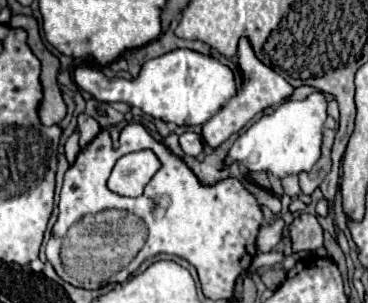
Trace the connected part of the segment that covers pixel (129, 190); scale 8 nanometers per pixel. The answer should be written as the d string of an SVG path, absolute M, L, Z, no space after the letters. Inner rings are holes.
M140 150L122 156L109 177L107 186L122 196L140 196L150 178L158 172L160 160L152 150Z

